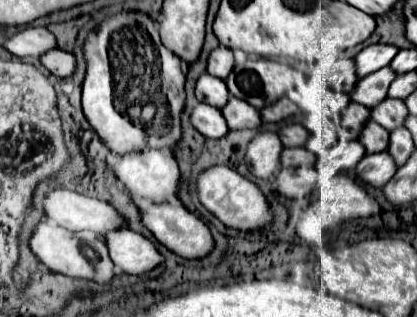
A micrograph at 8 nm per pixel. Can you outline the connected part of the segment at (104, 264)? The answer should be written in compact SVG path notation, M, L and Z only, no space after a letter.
M43 220L35 234L31 236L31 250L33 254L51 270L69 278L85 278L95 284L109 284L113 280L115 264L109 258L105 238L95 232L69 232L49 220Z

